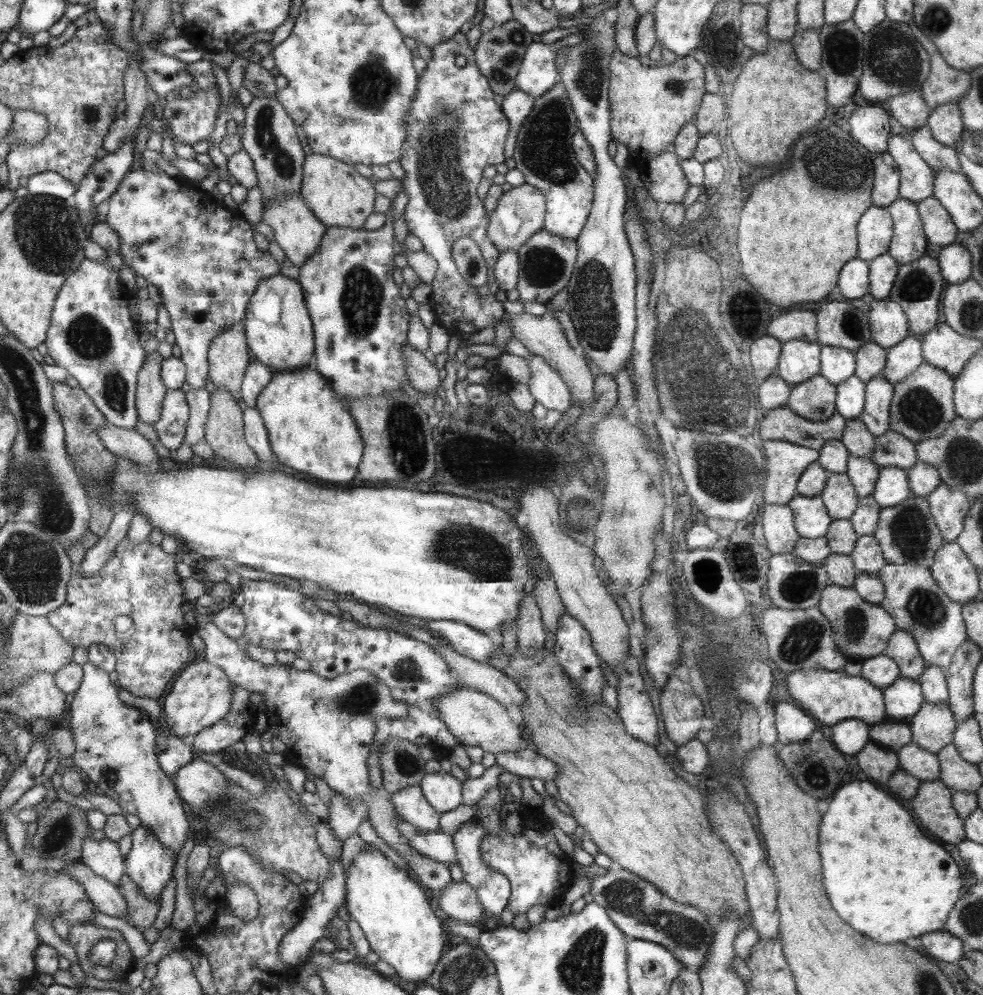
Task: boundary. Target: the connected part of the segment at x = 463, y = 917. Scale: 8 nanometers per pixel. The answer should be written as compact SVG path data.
M453 881L435 898L438 909L447 918L484 929L485 915L476 891L466 881Z

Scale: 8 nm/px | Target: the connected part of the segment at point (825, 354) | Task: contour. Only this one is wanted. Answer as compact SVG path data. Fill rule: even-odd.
M822 346L822 370L819 372L827 377L832 384L840 384L855 374L858 361L855 351L833 346Z

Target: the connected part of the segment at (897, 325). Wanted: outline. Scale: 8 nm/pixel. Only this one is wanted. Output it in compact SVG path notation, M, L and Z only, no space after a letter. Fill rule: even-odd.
M890 298L876 300L870 305L872 341L886 350L908 337L908 317L900 304Z

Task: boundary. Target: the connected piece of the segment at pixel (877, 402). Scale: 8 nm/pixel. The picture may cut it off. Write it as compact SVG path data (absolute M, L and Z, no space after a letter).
M879 375L867 382L866 410L859 417L874 437L891 431L891 402L895 387L886 377Z

